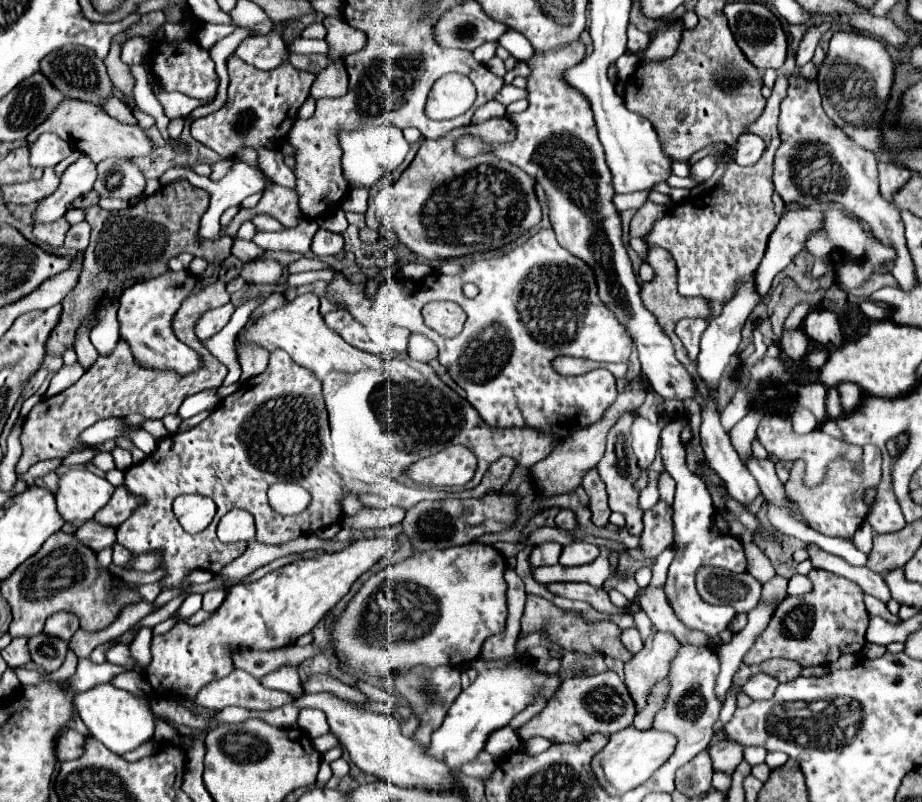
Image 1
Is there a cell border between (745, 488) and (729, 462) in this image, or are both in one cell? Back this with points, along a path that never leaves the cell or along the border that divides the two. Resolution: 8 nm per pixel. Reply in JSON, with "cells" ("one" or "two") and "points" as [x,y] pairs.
{"cells":"one","points":[[733,475]]}

